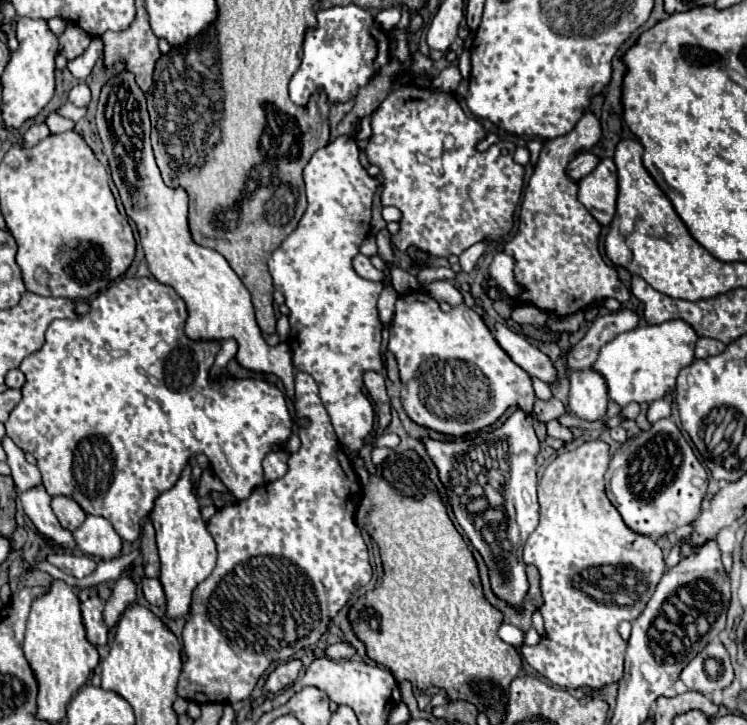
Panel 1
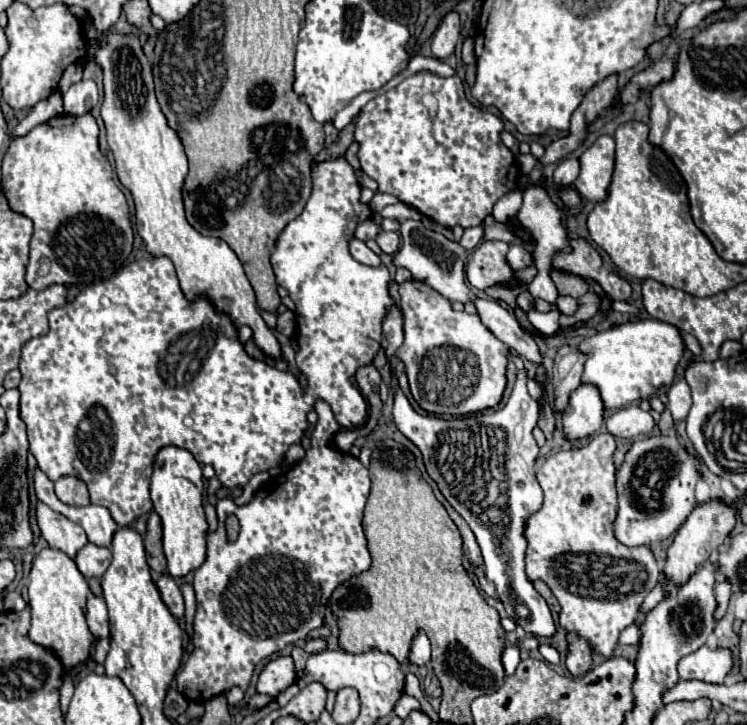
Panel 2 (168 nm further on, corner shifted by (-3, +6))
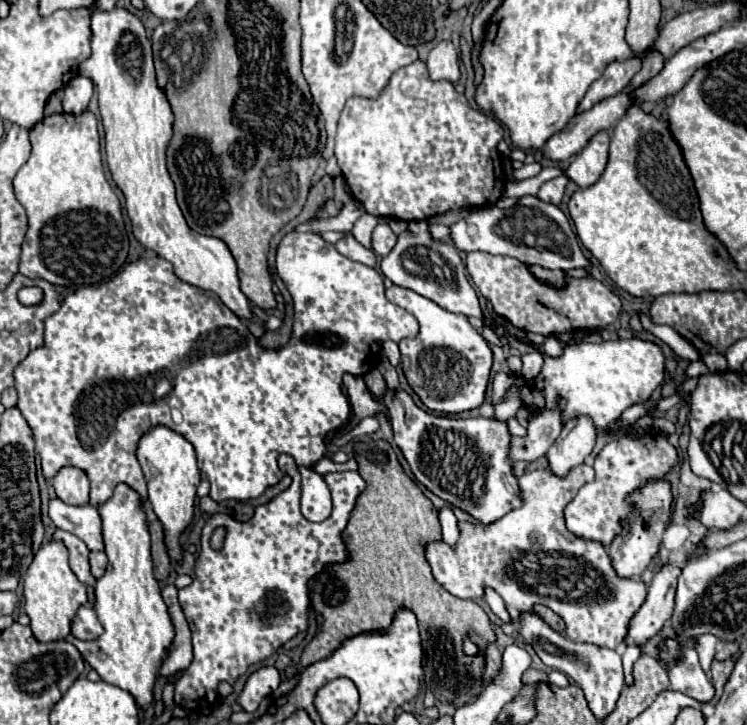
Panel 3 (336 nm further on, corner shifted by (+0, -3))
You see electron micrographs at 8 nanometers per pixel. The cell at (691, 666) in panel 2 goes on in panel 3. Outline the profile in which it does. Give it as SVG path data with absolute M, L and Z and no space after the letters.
M694 647L684 649L684 661L680 665L674 665L670 671L670 685L674 691L686 693L698 701L712 701L714 697L714 683L712 679L702 671L698 653Z

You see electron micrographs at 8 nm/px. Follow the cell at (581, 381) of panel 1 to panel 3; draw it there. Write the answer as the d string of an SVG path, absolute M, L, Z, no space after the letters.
M588 415L566 421L560 437L548 449L546 455L550 461L550 471L562 477L564 473L568 473L568 469L584 463L592 453L594 443L596 443L596 427Z

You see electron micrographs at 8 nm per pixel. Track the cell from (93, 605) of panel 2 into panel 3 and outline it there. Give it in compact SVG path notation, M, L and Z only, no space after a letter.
M86 605L80 607L76 617L74 617L74 623L72 623L72 635L80 641L94 641L102 633L104 633L104 627L98 621L96 611L92 607L86 607Z

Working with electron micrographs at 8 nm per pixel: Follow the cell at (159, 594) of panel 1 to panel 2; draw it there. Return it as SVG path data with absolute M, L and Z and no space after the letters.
M163 574L163 576L157 580L157 588L159 588L159 592L161 592L163 602L165 602L167 608L171 610L171 614L173 614L177 620L181 620L181 618L183 618L183 612L185 612L185 604L183 604L183 596L181 596L181 590L179 590L177 582L175 582L171 576Z

